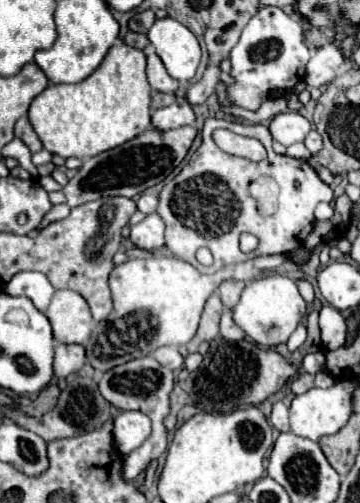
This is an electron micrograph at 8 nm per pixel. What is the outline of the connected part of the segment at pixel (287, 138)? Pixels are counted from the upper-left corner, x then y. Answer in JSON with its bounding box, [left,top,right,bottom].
[269,112,311,146]

